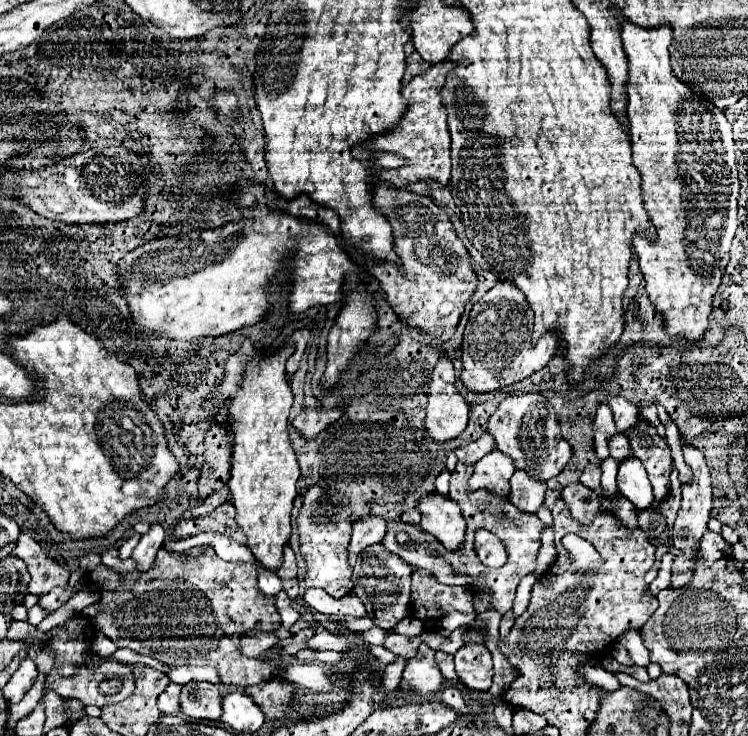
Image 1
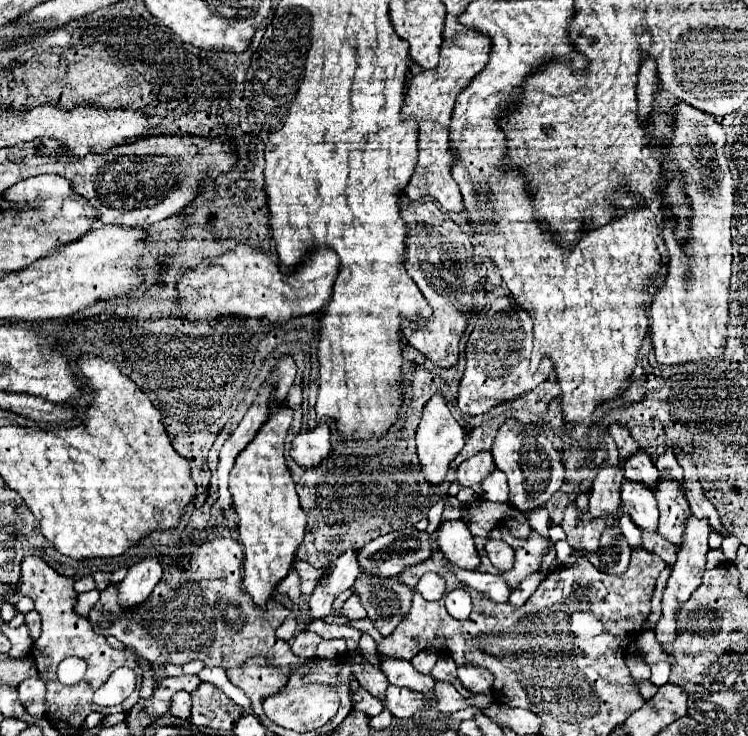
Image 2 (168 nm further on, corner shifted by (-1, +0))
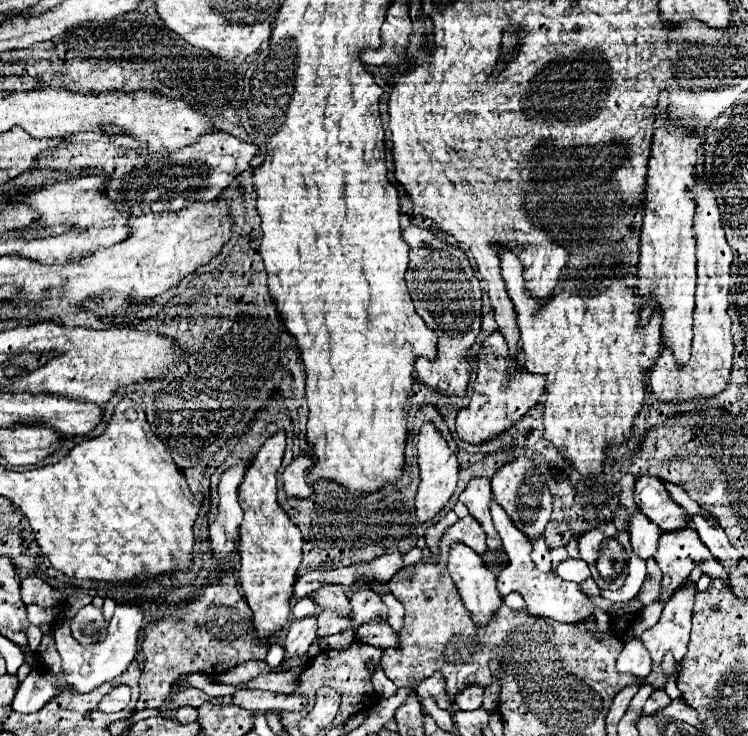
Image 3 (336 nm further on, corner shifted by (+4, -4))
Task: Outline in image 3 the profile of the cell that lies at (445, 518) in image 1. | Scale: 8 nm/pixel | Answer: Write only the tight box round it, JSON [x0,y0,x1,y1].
[447,544,503,628]

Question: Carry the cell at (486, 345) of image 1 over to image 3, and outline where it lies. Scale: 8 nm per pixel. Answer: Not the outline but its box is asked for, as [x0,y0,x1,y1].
[457,350,545,444]

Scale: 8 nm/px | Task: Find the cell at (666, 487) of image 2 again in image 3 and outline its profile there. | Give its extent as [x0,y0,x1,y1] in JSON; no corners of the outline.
[653,526,729,602]

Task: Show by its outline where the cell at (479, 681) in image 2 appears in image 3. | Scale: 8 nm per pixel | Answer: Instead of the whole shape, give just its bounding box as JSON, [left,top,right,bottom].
[455,686,483,710]

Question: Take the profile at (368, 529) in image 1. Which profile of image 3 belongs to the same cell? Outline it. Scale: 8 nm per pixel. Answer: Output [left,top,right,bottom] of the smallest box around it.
[281,616,317,670]

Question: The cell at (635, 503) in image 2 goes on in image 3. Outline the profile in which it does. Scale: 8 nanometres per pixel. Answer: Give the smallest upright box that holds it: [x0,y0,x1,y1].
[629,512,661,560]

